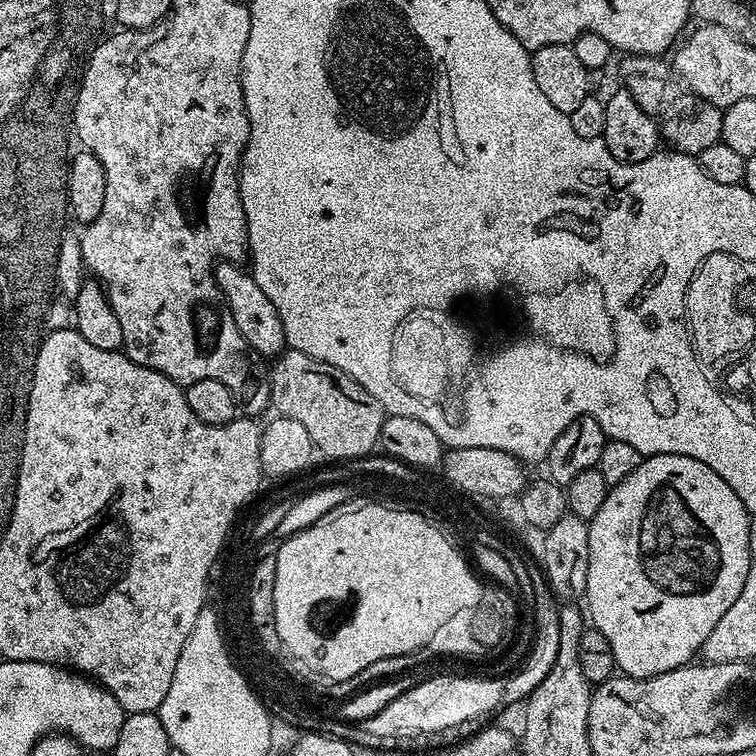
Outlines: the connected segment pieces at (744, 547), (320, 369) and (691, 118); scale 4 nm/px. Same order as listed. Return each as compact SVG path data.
M658 454L641 459L638 470L630 474L630 478L622 478L622 482L611 485L606 494L606 502L594 518L588 521L588 533L590 534L590 566L586 570L586 590L583 599L588 600L587 615L590 617L591 627L596 628L602 634L606 634L606 642L610 642L610 650L614 650L616 667L625 677L634 679L650 679L652 676L666 674L674 671L676 667L682 667L693 659L692 656L701 651L710 638L710 630L718 626L722 614L734 606L734 598L742 594L742 585L746 582L746 574L754 563L754 557L750 554L750 526L748 521L750 513L746 506L742 506L742 498L730 490L730 486L706 462L698 462L698 458L686 458L682 454Z
M289 347L281 352L273 364L276 365L270 371L271 407L277 408L279 415L300 423L306 434L310 434L312 447L319 455L321 452L332 460L355 462L379 445L386 413L370 390L332 364L310 358L310 354L302 354L297 348Z
M625 55L620 64L620 76L624 79L623 91L632 95L650 114L650 118L660 129L660 135L665 141L669 140L671 147L677 152L684 152L688 156L699 157L702 150L721 143L722 109L706 102L701 96L695 96L674 75L669 61L659 56Z

